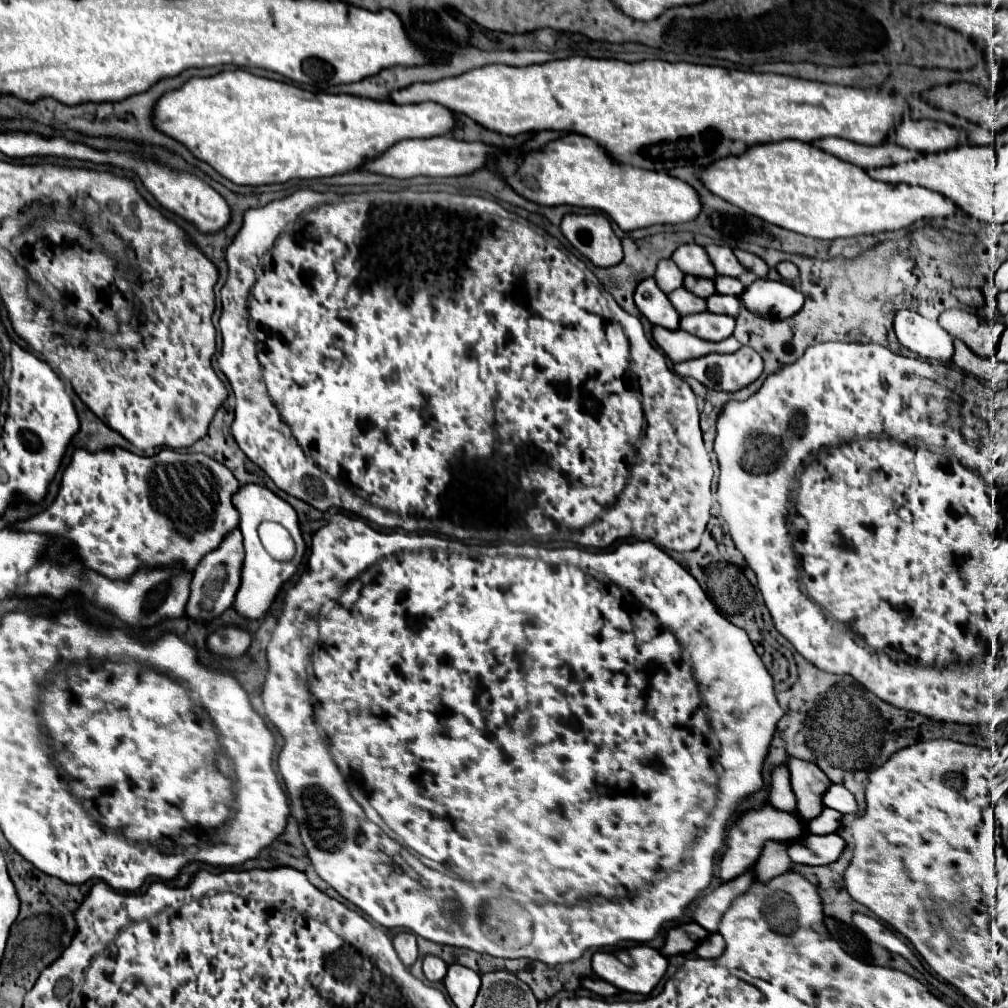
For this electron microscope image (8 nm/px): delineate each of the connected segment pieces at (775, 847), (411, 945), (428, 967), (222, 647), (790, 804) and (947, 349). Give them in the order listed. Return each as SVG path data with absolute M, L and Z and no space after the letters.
M792 841L782 843L766 843L762 849L760 859L756 861L756 879L758 881L770 881L776 875L786 873L792 867L792 859L788 857L788 847Z
M400 933L394 937L394 949L400 957L400 961L406 967L412 967L414 961L418 959L418 945L416 945L416 937L412 933Z
M430 955L430 957L424 957L424 975L428 981L436 983L436 981L444 981L446 977L446 971L448 971L448 965L442 963L442 959Z
M222 625L214 633L208 635L206 645L212 653L238 657L238 655L246 653L250 639L252 639L252 635L246 629L240 629L236 625Z
M780 763L772 771L772 785L770 785L770 803L780 811L792 813L796 809L794 791L790 787L790 771L786 763Z
M902 309L896 313L894 331L898 341L922 359L942 363L952 359L952 337L938 325L938 321L930 321L912 309Z

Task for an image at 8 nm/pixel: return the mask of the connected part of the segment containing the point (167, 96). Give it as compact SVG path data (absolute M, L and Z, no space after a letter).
M222 71L212 77L190 77L182 87L166 91L154 103L152 125L164 135L180 141L188 151L214 167L236 185L272 185L288 179L330 177L356 171L368 157L380 155L398 139L424 139L426 135L446 135L454 127L454 113L438 103L396 105L390 101L362 99L354 95L310 93L290 83L256 77L246 71Z

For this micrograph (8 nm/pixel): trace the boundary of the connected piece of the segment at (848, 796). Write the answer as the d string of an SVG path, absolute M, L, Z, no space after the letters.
M832 785L824 795L824 805L830 809L836 809L840 813L856 813L858 805L854 795L844 785Z

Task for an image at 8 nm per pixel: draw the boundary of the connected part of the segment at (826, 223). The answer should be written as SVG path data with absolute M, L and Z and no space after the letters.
M794 141L762 143L750 147L750 151L744 151L742 155L728 155L726 159L718 159L718 163L710 163L704 169L700 169L698 179L704 183L704 187L710 193L718 195L730 205L740 207L746 213L750 211L750 215L756 215L766 223L814 239L838 239L838 237L854 237L854 235L872 235L880 231L896 231L900 227L908 227L916 219L924 219L932 215L946 217L958 211L954 203L950 203L944 195L932 193L922 187L890 185L890 183L876 181L856 165L826 155L824 151L818 151L808 143L794 143Z

